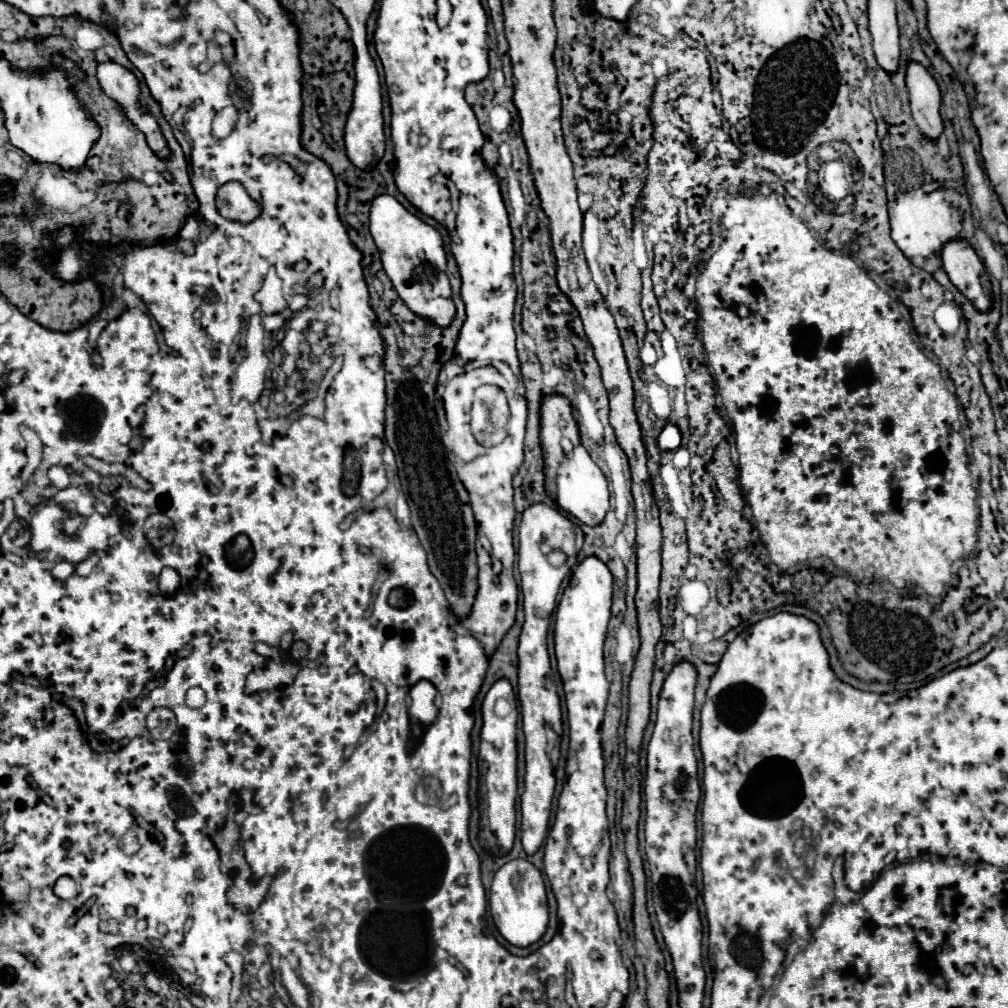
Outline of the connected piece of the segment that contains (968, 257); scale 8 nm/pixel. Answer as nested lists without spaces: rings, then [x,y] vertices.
[[[962,237],[950,239],[942,247],[942,263],[944,271],[948,273],[950,281],[960,289],[960,293],[964,293],[976,309],[988,311],[992,287],[986,277],[984,263],[976,255],[972,245]]]

